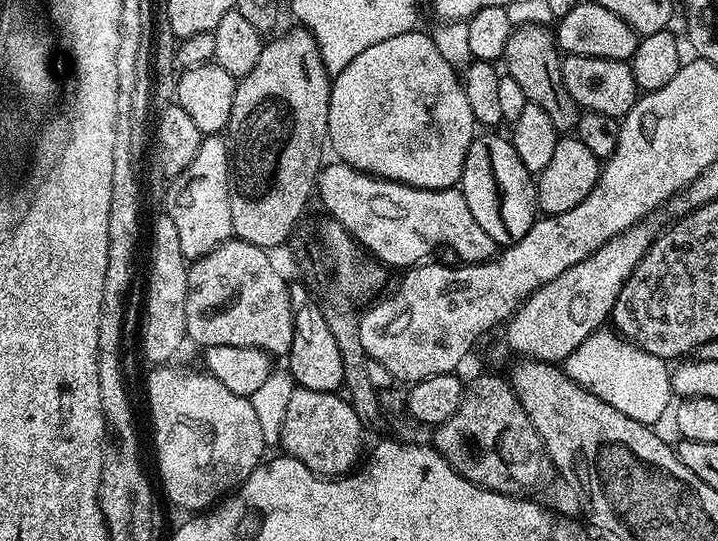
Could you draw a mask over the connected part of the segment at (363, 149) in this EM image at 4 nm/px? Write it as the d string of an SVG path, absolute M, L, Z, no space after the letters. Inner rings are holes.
M413 30L386 38L378 46L362 50L346 70L342 70L331 81L328 103L327 143L336 151L337 161L380 176L384 180L396 180L409 184L411 188L440 190L454 188L460 183L460 175L470 150L470 142L478 134L478 125L470 102L466 102L466 90L458 75L434 46L427 31Z

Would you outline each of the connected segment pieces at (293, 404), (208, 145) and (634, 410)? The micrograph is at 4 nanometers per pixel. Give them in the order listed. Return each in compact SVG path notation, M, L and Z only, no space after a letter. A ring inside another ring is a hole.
M297 386L286 405L279 447L287 455L298 458L298 462L314 474L335 478L346 476L357 467L361 459L360 439L364 434L366 428L360 424L357 414L343 395L340 397L336 392L319 392Z
M223 135L204 136L198 146L198 154L194 154L194 162L190 162L190 166L186 166L182 174L171 177L167 183L168 189L164 192L162 208L170 218L174 218L174 226L178 229L178 246L182 246L185 260L197 260L229 240L232 236L232 223L228 193L228 142Z
M612 330L592 332L582 346L562 361L562 367L574 383L614 406L614 410L626 414L626 418L634 418L634 422L656 426L668 403L670 408L674 400L669 365Z

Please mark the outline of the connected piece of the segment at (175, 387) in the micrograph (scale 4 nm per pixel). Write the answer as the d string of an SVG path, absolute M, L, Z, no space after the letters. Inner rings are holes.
M163 364L148 376L148 404L160 480L167 498L185 512L201 512L238 488L265 457L267 444L249 397L234 394L207 372Z

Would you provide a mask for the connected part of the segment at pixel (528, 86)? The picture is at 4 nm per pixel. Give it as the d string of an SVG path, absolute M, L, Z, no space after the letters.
M521 24L511 29L503 52L502 64L508 67L505 68L506 75L514 78L518 86L522 86L522 94L526 94L528 103L540 107L549 116L557 133L568 134L579 122L582 109L572 101L562 82L561 59L562 53L556 47L556 37L545 25Z

